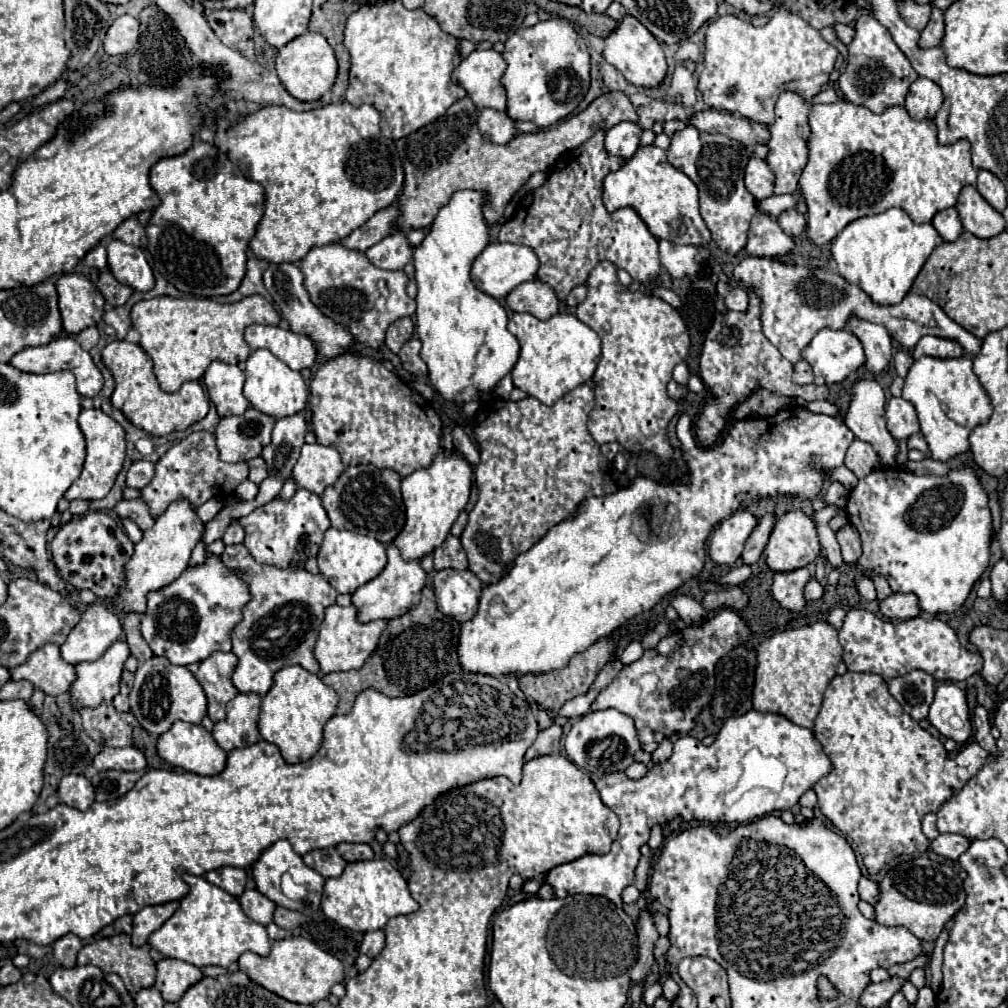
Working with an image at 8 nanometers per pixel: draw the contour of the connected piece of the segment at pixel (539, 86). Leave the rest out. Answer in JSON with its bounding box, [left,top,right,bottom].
[501,18,589,128]

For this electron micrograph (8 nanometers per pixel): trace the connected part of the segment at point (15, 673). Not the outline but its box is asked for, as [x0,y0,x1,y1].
[11,644,77,694]

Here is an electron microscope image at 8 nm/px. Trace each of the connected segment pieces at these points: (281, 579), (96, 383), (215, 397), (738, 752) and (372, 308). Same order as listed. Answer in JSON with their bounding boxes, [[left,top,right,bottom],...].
[[223,544,337,694],[9,336,103,398],[203,362,249,418],[545,710,831,904],[301,242,415,350]]

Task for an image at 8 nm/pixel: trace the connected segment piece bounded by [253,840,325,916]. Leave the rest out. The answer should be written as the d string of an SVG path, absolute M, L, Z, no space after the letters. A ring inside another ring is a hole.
M287 840L275 842L273 846L269 846L269 848L261 854L259 862L255 862L255 866L253 866L253 878L255 878L255 882L257 882L257 888L259 888L267 898L271 898L277 906L283 906L283 908L289 908L289 910L297 910L297 912L303 912L303 914L307 914L307 916L319 910L325 878L323 878L321 874L317 874L313 868L309 868L309 866L301 860L301 856L297 856L297 854L293 852L293 848L291 848L291 844L289 844ZM283 872L289 872L297 884L307 886L307 898L305 898L305 900L293 902L293 900L289 900L289 898L283 896L283 892L281 892L281 876L283 876Z

